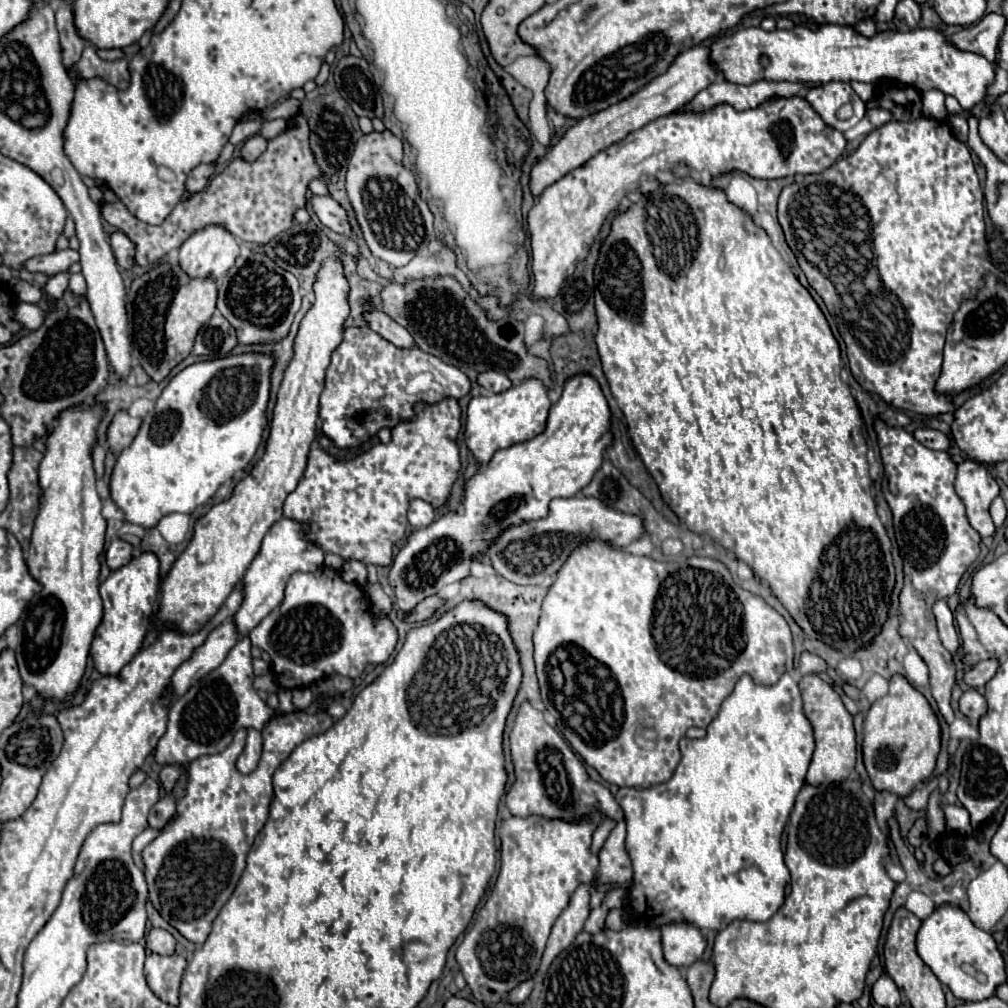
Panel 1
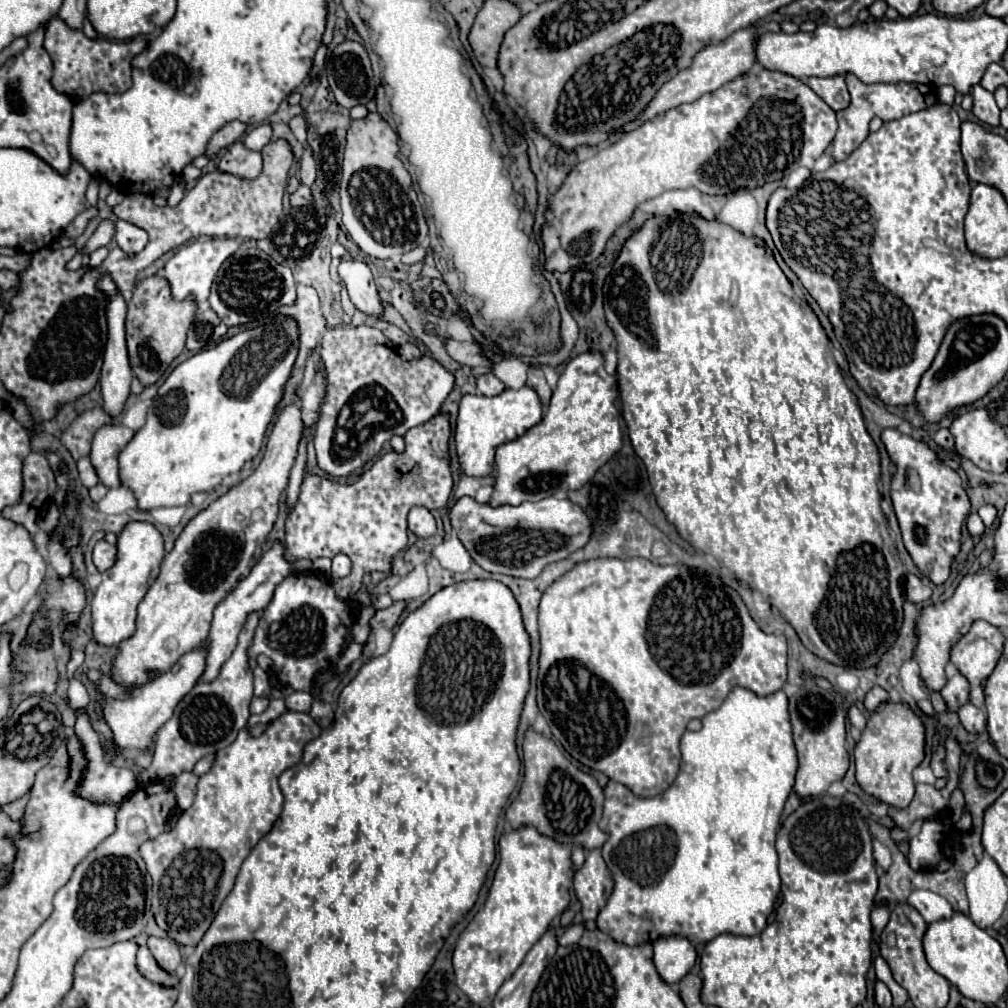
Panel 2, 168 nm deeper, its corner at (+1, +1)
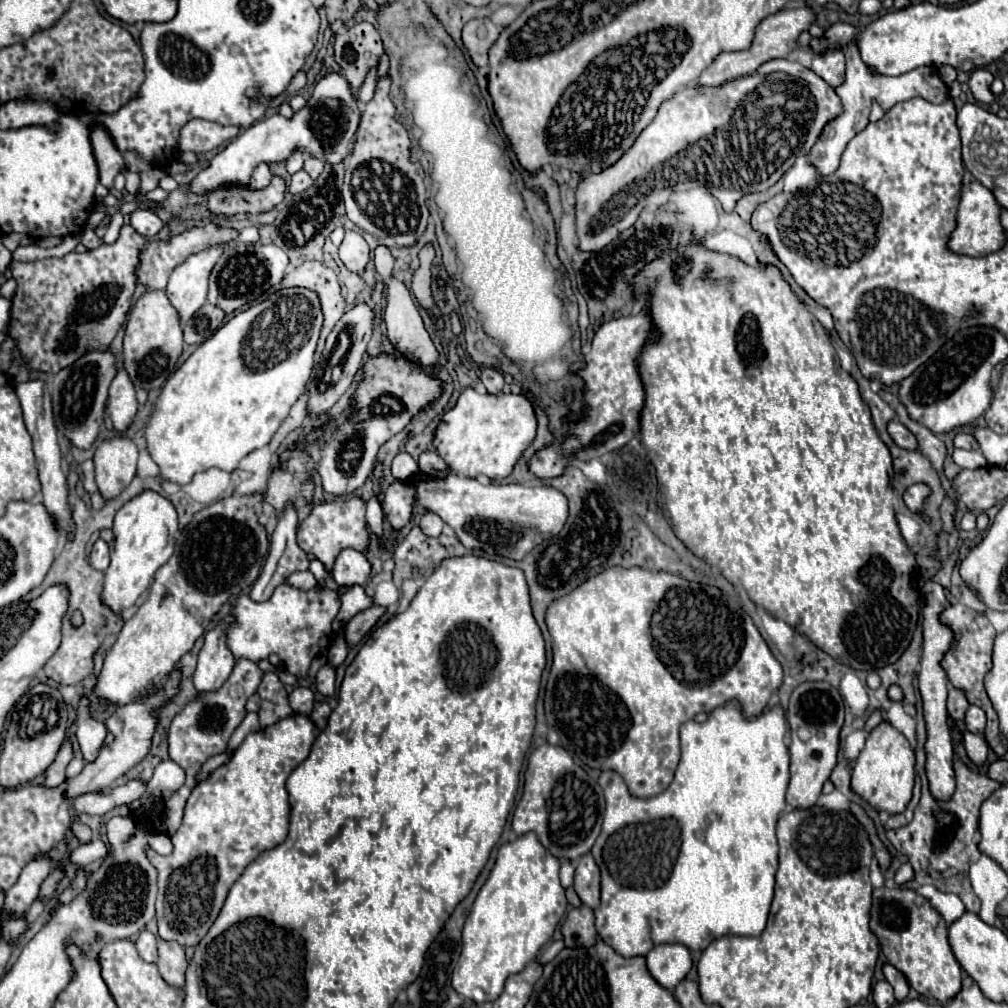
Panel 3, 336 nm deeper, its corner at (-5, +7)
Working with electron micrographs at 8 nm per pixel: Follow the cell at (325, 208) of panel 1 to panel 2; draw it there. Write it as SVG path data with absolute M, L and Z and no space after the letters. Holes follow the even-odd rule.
M299 184L299 190L295 194L291 194L291 206L311 206L313 204L313 196L311 196L311 188L305 184Z

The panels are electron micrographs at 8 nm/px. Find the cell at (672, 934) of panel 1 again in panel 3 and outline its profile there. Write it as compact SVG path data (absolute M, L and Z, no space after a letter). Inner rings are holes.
M683 944L655 946L647 956L647 970L667 990L673 990L691 970L691 954Z

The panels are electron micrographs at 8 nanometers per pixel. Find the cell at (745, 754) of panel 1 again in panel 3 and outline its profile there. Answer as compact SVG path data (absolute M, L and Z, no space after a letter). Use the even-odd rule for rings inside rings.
M727 702L721 708L715 708L709 714L709 720L699 724L695 720L689 720L681 726L681 760L675 770L675 778L669 784L667 790L661 794L641 800L629 794L625 782L621 776L613 770L605 770L599 776L599 786L603 788L607 810L603 818L601 834L597 836L595 846L591 848L591 854L601 870L601 906L595 910L597 918L597 934L601 940L611 946L619 956L633 958L633 956L645 956L653 946L659 944L673 944L679 942L687 946L691 952L705 950L715 938L721 936L759 936L767 924L771 900L773 900L773 886L775 886L775 872L777 872L777 840L775 840L775 824L779 818L779 812L785 808L785 792L787 792L787 780L789 780L789 750L785 746L785 732L787 732L787 720L785 712L779 706L773 706L765 714L757 716L755 720L745 720L741 706L737 702Z

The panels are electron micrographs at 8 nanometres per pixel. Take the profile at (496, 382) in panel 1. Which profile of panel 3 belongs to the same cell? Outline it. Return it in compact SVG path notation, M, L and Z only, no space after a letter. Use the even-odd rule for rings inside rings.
M485 368L485 370L481 372L481 382L483 382L483 386L487 388L489 394L499 394L501 388L505 386L503 374L497 372L495 368Z

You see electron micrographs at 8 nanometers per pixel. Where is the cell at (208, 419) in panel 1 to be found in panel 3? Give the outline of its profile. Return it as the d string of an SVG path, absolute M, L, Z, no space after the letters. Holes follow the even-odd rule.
M281 288L261 304L237 312L209 340L205 340L179 370L165 382L155 412L145 428L151 458L161 468L161 478L187 484L193 474L221 468L233 472L241 458L269 444L291 406L305 392L313 370L313 356L323 324L319 294L309 288Z

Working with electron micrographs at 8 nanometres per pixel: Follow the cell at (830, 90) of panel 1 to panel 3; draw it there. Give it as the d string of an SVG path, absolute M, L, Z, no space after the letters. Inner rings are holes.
M829 48L825 52L815 54L811 70L819 74L829 86L839 86L843 84L843 72L845 72L845 58L843 50L839 48Z

